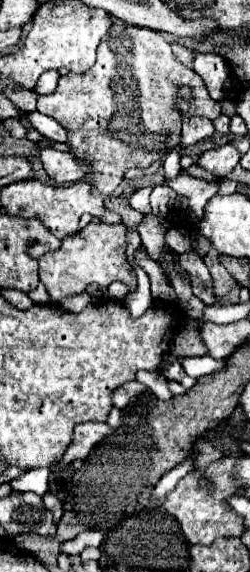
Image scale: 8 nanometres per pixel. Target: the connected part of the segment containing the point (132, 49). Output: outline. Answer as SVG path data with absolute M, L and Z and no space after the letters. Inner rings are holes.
M115 22L101 40L97 48L97 62L85 74L67 74L59 78L59 86L49 96L39 96L37 110L45 116L55 118L69 132L69 146L77 152L77 160L93 160L93 168L89 170L89 180L101 194L111 194L119 182L123 180L123 172L129 168L147 168L153 162L167 156L173 148L177 148L181 136L181 118L187 116L205 116L209 120L221 114L221 106L209 96L203 80L187 66L179 64L169 44L149 28L129 26L123 22ZM187 84L193 88L193 104L187 104L177 94L177 86ZM173 104L179 104L181 112L173 110Z

